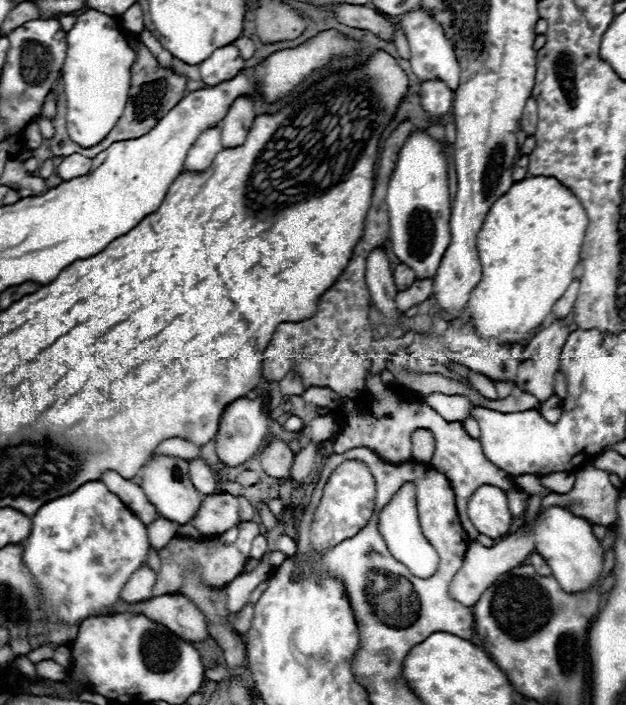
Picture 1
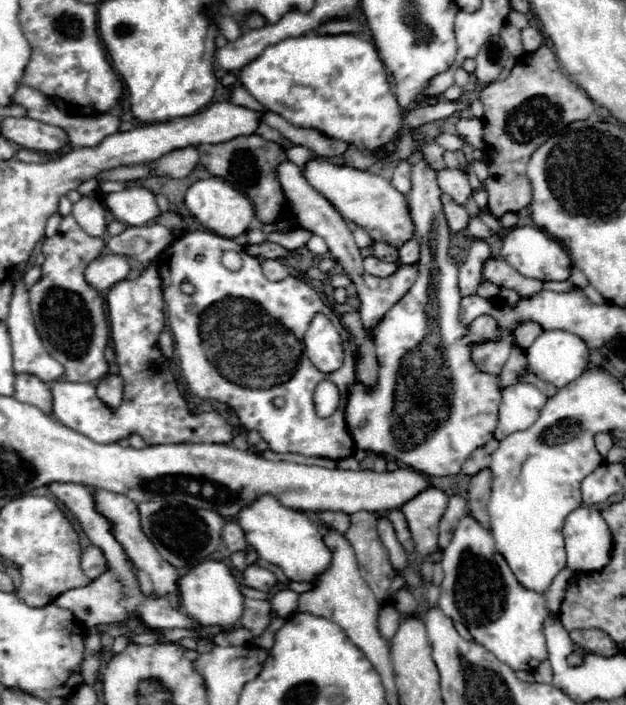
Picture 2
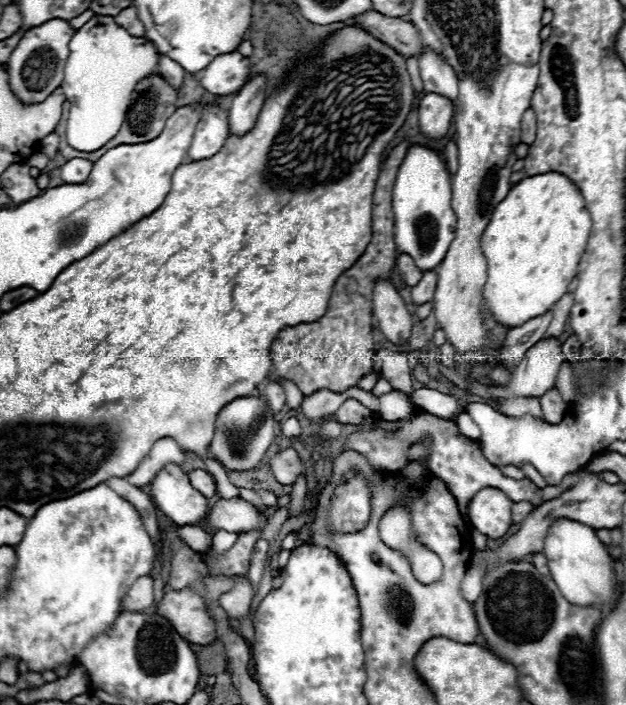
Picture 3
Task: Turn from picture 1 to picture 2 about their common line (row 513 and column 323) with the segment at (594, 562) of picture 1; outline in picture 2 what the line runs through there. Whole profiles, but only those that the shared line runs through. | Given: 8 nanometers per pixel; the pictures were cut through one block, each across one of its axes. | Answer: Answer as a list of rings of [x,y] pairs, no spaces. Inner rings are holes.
[[[262,494],[254,502],[242,506],[236,514],[236,522],[244,530],[248,546],[254,548],[262,560],[282,568],[288,580],[312,582],[316,574],[328,566],[330,554],[322,542],[318,526],[304,512],[280,504],[272,494]]]

